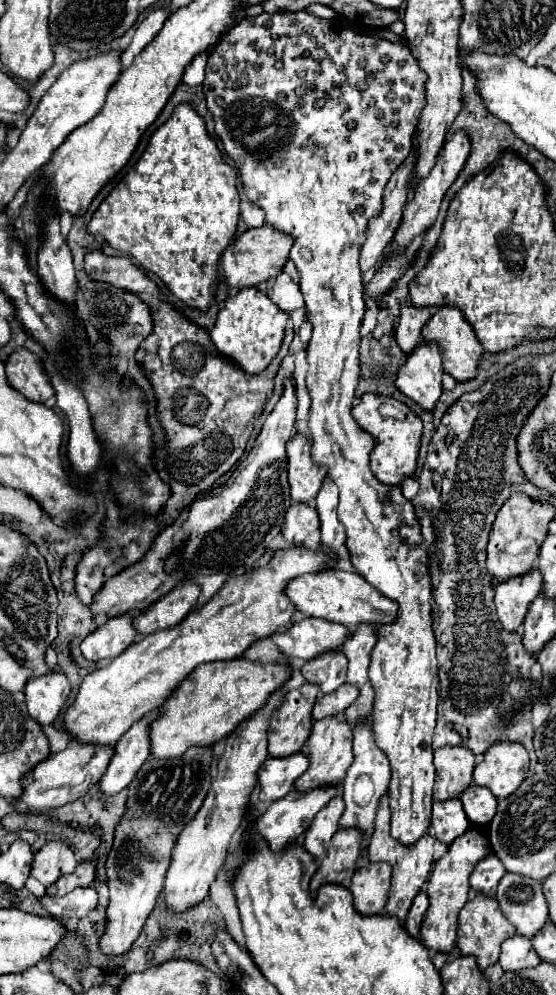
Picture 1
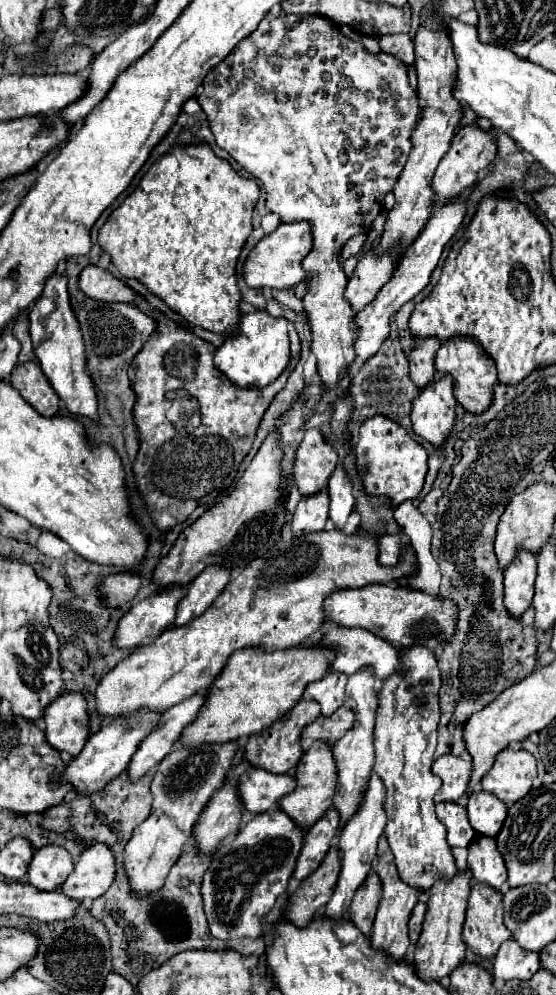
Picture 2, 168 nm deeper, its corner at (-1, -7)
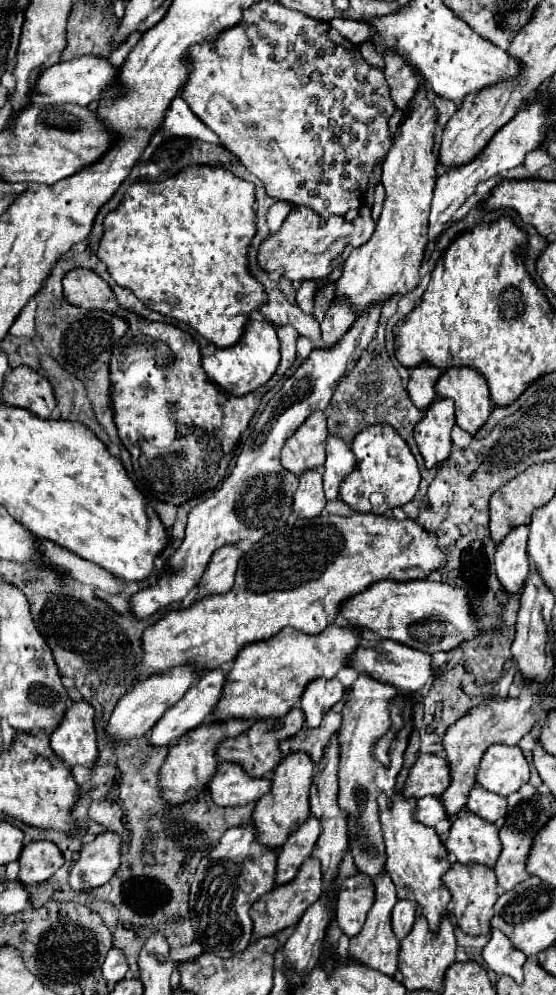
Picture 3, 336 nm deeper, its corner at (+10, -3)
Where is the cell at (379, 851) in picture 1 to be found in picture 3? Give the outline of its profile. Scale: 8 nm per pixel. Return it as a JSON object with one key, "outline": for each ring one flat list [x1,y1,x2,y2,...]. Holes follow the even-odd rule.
{"outline":[[382,874,378,880,374,880,376,884,376,902,374,906,370,908,368,912,368,918,366,918,366,924,362,928,362,932,354,938,350,938,350,946,348,946,348,956,350,960,356,960,372,970,378,970,382,974,388,974,388,976,394,976,396,974,396,952,398,952,398,940,392,932,392,926,390,926,390,912,396,904,396,888,390,880,388,874]]}

